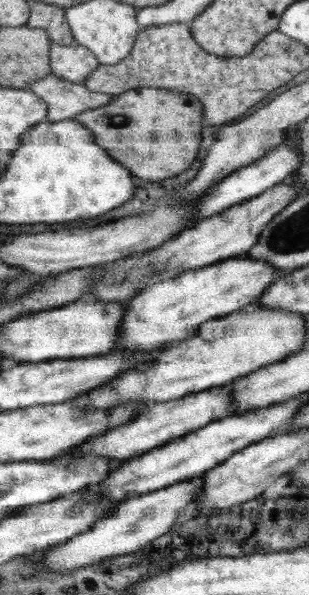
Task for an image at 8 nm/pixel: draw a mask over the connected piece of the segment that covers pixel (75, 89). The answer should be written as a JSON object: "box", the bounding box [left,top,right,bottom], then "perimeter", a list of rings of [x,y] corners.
{"box":[29,74,114,122],"perimeter":[[[53,74],[32,82],[29,88],[48,106],[49,122],[73,119],[86,110],[109,104],[114,96],[90,91],[82,82],[68,81]]]}

